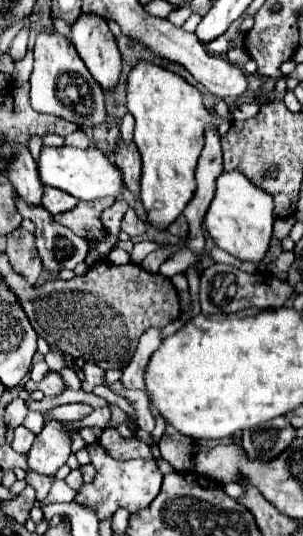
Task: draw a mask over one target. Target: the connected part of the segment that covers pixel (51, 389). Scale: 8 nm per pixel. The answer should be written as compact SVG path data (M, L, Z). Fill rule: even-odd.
M49 372L40 382L34 382L29 379L25 384L25 390L41 390L45 396L57 396L65 390L65 382L61 378L61 372Z

